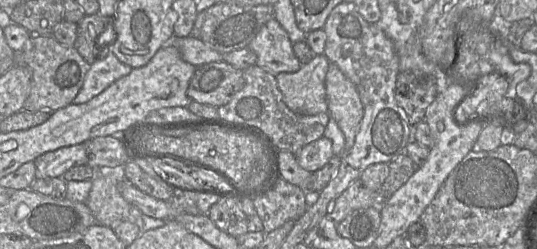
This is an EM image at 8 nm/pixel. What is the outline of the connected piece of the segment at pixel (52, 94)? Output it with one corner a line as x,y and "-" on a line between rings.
31,35
29,46
16,54
16,63
32,72
30,94
24,104
29,112
54,112
73,103
90,69
74,46
60,44
53,35

